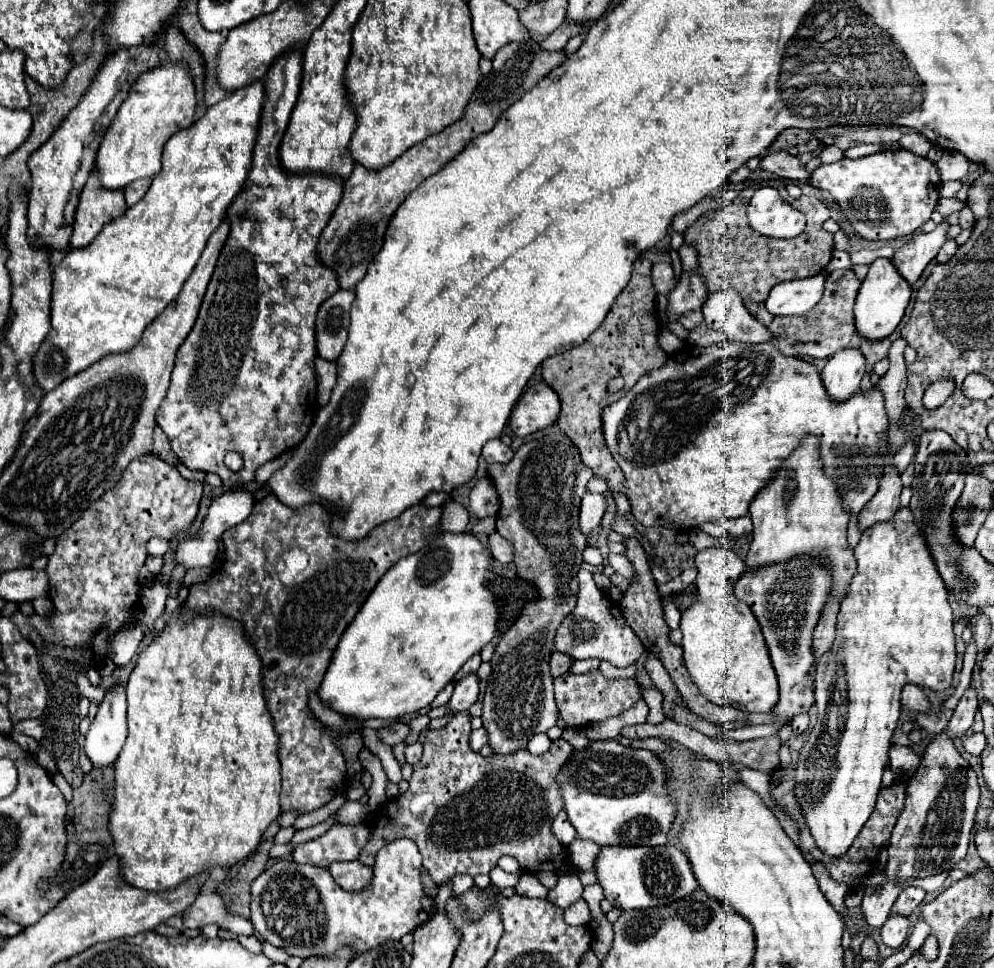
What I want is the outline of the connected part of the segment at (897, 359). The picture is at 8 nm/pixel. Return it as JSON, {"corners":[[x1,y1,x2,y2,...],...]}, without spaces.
{"corners":[[898,338,892,342,888,350,890,368,880,378,878,388,884,392,886,398,886,410,888,416,896,422,900,418,900,412,904,408,904,390,906,390,906,362,904,362,904,350,908,342,904,338]]}

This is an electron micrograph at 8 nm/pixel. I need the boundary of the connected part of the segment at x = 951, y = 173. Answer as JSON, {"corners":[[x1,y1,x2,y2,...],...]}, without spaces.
{"corners":[[946,150,946,152,942,154,942,158,936,162,936,166,938,166,940,178,942,178,944,182,946,182,946,180,964,180,966,174,968,174,970,162,966,160,964,154]]}

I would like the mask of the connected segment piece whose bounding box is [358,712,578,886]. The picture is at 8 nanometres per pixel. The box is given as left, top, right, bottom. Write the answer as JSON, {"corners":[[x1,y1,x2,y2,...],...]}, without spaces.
{"corners":[[458,712,450,724,440,730,428,730,424,736,424,754,420,762,414,764,414,774,410,778,410,786,404,794,394,798,380,814,372,818,368,824,370,840,360,852,359,860,366,866,373,866,376,854,384,844,396,838,410,838,416,842,422,858,424,868,432,876,434,884,440,886,456,874,488,874,500,856,508,854,518,860,520,868,528,872,574,872,578,870,570,864,566,848,552,836,550,824,552,818,562,810,562,800,558,786,554,784,554,776,560,772,562,764,570,758,572,746,558,738,552,742,550,750,542,756,534,756,528,750,512,752,512,754,494,754,490,758,480,756,470,748,470,714]]}

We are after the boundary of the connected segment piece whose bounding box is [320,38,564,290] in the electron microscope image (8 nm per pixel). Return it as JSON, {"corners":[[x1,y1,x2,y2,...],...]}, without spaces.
{"corners":[[534,38,526,42,510,42,492,58,492,72,480,78,474,96,460,120,408,148,402,156,398,156,382,170,368,170,362,164,354,166,352,176,344,182,344,196,340,200,340,206,332,214,332,220,320,238,320,260,338,274,340,288,352,290,366,276,368,264,382,248,384,232,396,208,410,196,410,192,414,192,426,178,436,174,448,160,452,160,474,136,492,130,498,118,504,114,506,106,512,106,518,98,522,98,562,60,564,52,544,52]]}

